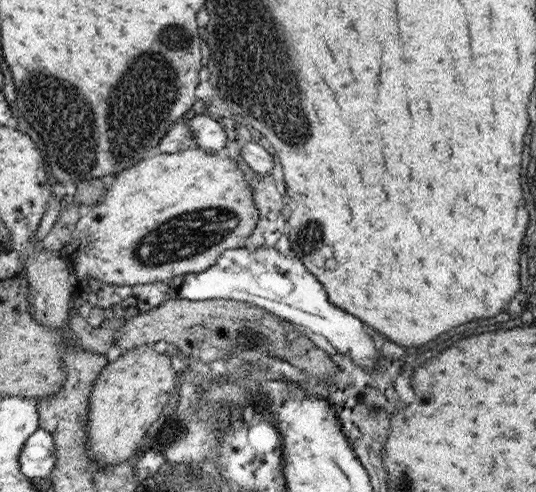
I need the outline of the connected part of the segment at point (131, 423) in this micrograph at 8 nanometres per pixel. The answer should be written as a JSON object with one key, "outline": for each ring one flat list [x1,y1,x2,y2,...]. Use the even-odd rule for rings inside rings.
{"outline":[[147,344,129,350,103,368,92,387,86,423,86,452,100,468,112,468,129,459,145,443,151,448,160,445,158,435,147,437,146,431,161,417,161,411,175,389,178,370,174,360]]}

